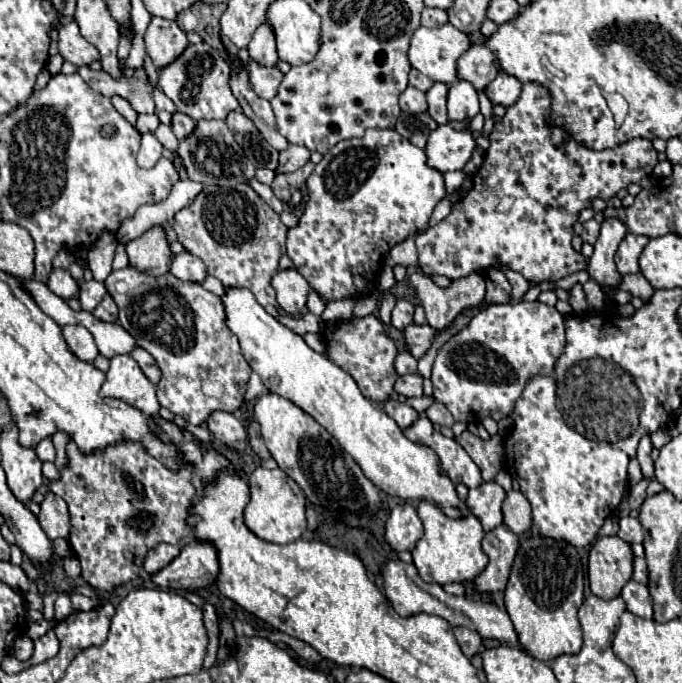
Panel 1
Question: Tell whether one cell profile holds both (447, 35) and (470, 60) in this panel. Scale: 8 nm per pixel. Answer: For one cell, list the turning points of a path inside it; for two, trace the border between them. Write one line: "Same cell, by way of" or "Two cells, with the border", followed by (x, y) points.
Two cells, with the border (460, 78), (457, 67), (459, 57), (461, 57), (461, 55), (463, 55), (465, 51), (468, 51), (472, 47), (472, 44)

